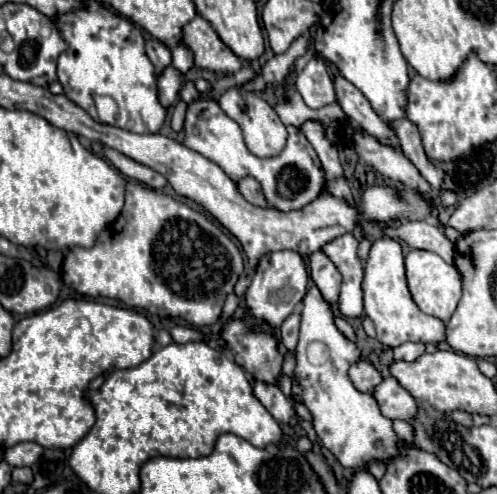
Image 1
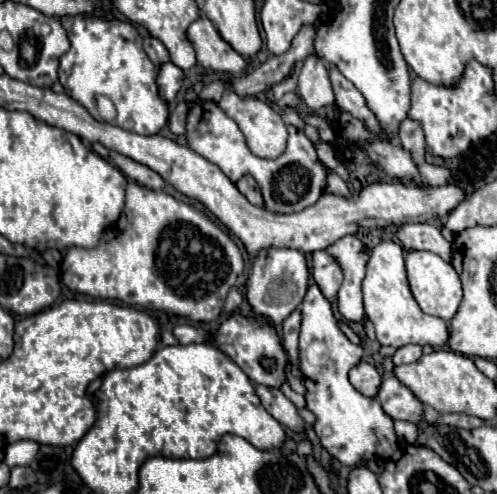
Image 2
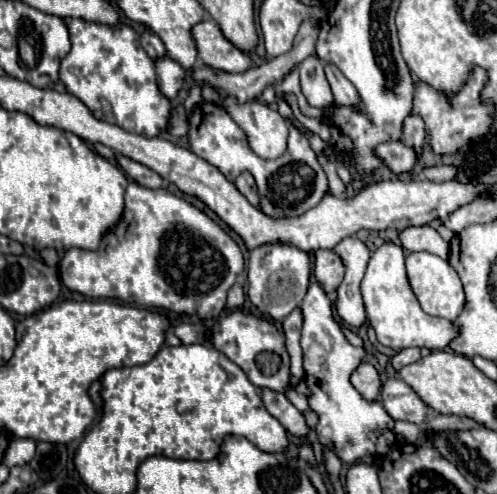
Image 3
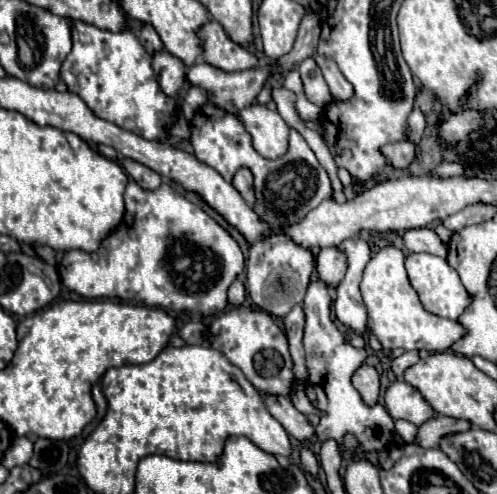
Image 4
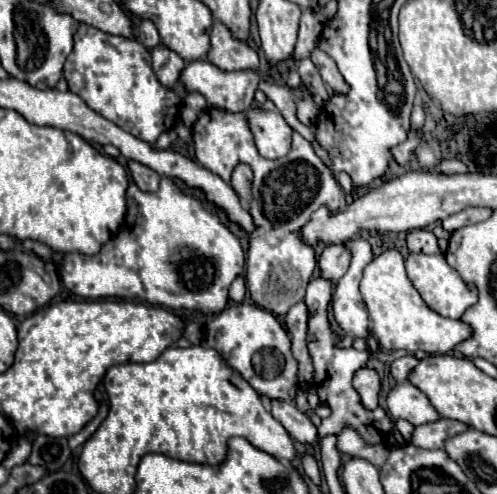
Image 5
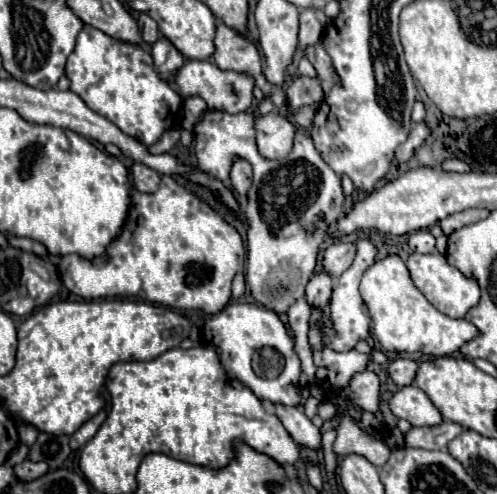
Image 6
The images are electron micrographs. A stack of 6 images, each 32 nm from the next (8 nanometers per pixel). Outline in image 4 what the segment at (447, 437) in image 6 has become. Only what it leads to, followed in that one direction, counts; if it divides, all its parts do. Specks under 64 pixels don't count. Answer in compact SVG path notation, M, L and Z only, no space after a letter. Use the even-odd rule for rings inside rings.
M436 416L418 428L416 444L422 448L440 448L440 440L444 436L464 432L468 428L472 428L472 424L468 424L466 420L452 420L448 416Z

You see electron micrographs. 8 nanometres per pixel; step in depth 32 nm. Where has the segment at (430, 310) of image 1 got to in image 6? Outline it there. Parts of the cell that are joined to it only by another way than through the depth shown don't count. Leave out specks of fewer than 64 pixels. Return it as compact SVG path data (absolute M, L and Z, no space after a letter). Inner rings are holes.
M438 252L432 254L410 254L410 258L406 260L406 266L410 270L410 276L416 284L416 288L426 296L426 300L438 308L440 312L444 312L450 318L464 318L466 312L476 306L480 302L480 286L474 278L464 276L458 268L450 266L446 262L446 258Z

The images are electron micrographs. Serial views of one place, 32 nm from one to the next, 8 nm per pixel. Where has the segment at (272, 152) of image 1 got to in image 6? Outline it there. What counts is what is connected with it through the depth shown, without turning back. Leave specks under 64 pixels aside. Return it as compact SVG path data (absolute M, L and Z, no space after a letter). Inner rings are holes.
M302 108L294 120L280 118L276 112L270 112L262 118L256 118L256 142L258 150L268 160L282 160L290 154L294 134L298 128L306 128L312 124L316 108Z

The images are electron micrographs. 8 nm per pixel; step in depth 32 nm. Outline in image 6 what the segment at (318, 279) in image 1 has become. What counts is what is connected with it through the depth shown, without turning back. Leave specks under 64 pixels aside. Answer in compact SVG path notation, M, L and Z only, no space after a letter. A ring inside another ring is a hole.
M336 242L326 248L324 252L324 270L332 274L332 278L338 278L354 260L356 256L356 242Z

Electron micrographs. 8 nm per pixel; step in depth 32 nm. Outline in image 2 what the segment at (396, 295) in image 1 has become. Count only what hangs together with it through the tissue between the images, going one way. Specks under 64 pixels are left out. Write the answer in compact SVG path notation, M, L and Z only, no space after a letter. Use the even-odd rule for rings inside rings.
M384 240L378 246L374 246L366 266L366 276L362 280L362 294L364 294L366 316L368 320L372 320L376 328L376 338L382 346L402 348L406 344L418 344L418 346L442 348L444 344L448 344L450 340L448 322L424 314L410 292L404 268L404 252L400 244Z

